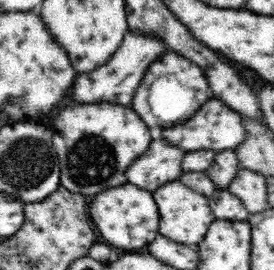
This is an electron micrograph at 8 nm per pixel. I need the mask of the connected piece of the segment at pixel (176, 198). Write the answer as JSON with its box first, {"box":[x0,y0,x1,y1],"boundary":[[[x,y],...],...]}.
{"box":[152,179,216,247],"boundary":[[[179,179],[163,184],[152,193],[159,206],[159,214],[161,214],[159,234],[163,234],[175,242],[196,247],[205,238],[210,224],[216,219],[209,206],[208,197],[185,186]]]}

